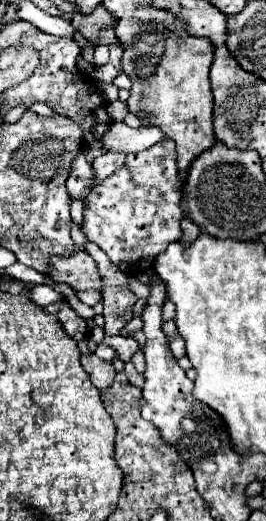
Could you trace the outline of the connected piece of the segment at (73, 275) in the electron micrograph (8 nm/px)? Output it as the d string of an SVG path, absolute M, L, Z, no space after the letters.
M74 251L70 257L54 257L52 259L52 281L68 283L74 291L102 291L102 277L94 259L86 251Z

